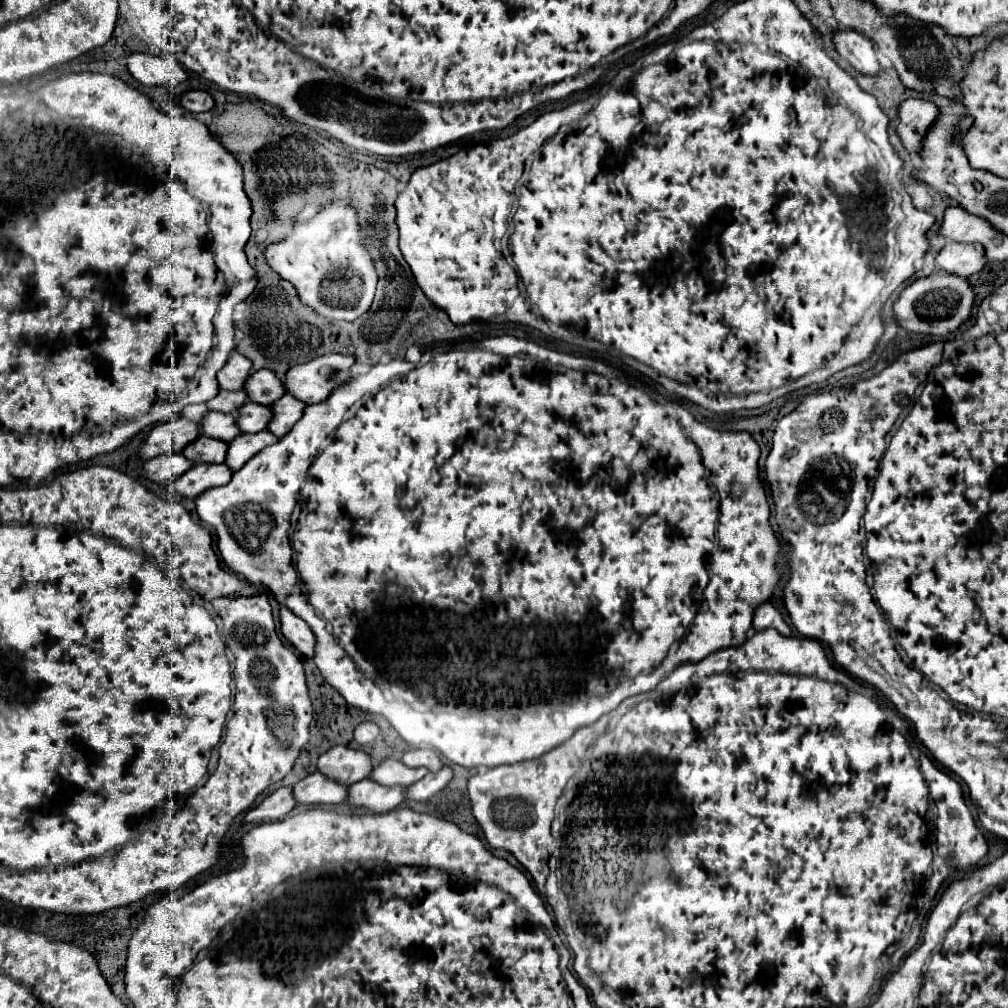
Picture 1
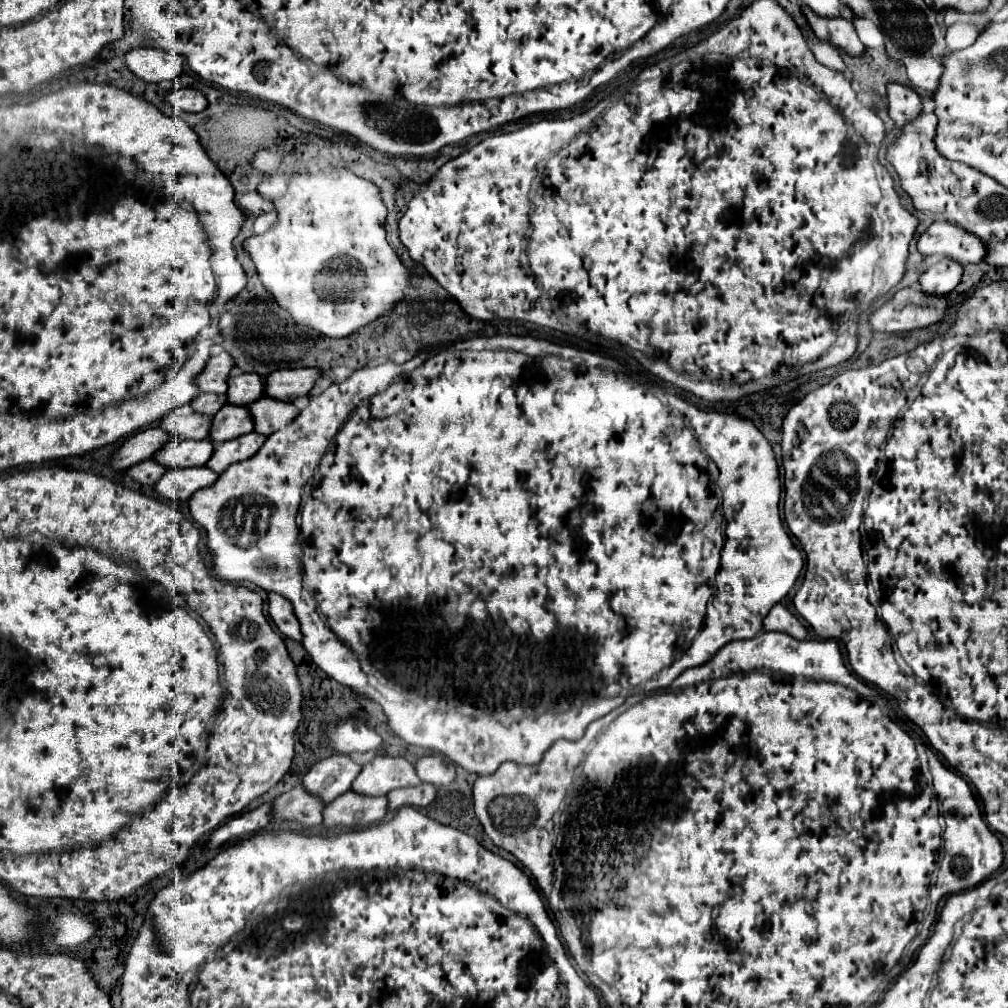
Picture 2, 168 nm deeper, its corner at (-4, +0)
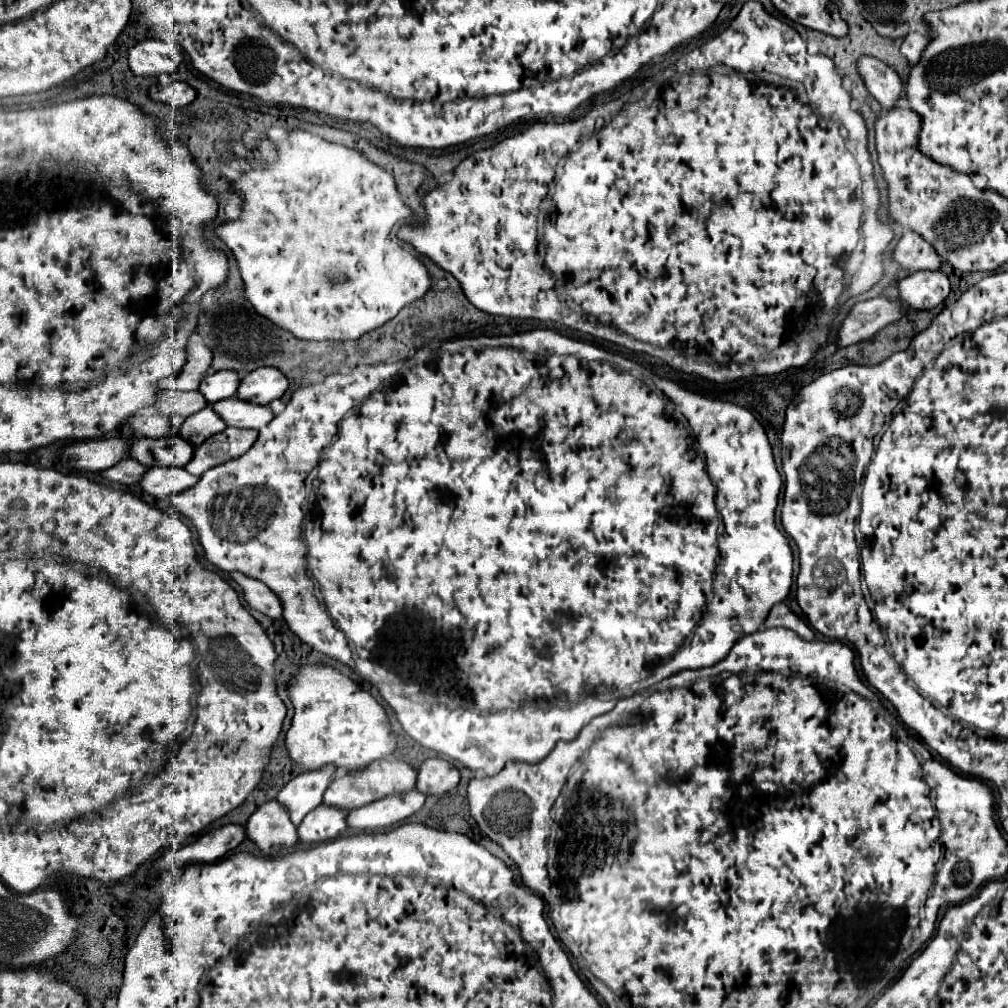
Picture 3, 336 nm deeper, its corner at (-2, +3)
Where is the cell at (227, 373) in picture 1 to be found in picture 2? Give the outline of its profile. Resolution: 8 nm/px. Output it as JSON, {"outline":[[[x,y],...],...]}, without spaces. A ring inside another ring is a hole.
{"outline":[[[227,351],[213,353],[209,357],[207,365],[203,367],[201,375],[195,381],[199,391],[209,391],[209,393],[223,395],[227,391],[227,377],[229,377],[233,367],[235,367],[235,363],[233,363],[233,359],[229,357]]]}

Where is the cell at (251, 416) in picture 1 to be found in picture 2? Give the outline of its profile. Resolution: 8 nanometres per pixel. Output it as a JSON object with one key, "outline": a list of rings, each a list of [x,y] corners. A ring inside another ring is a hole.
{"outline":[[[227,405],[227,407],[221,407],[217,415],[213,415],[213,427],[209,431],[209,439],[215,443],[221,443],[251,431],[253,431],[253,419],[249,415],[249,409]]]}

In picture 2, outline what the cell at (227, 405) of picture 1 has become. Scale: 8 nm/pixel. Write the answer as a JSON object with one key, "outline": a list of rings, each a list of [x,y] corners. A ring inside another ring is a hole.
{"outline":[[[201,393],[201,395],[197,395],[197,399],[193,399],[191,407],[193,407],[193,411],[199,411],[203,415],[215,415],[225,403],[227,403],[227,397],[225,395]]]}

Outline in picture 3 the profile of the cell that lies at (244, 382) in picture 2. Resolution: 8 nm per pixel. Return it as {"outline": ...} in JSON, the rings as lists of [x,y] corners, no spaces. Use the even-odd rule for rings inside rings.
{"outline":[[[221,370],[221,372],[205,376],[199,386],[199,392],[203,392],[203,396],[207,396],[209,404],[215,404],[219,400],[233,398],[239,390],[239,384],[241,384],[241,378],[237,372]]]}

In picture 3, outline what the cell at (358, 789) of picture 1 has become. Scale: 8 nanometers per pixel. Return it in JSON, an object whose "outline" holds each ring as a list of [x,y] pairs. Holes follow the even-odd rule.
{"outline":[[[321,804],[311,814],[307,814],[303,818],[303,822],[299,824],[299,828],[297,828],[299,840],[305,844],[333,840],[347,830],[347,816],[349,816],[347,810],[341,810],[341,808],[335,808],[329,804]]]}

